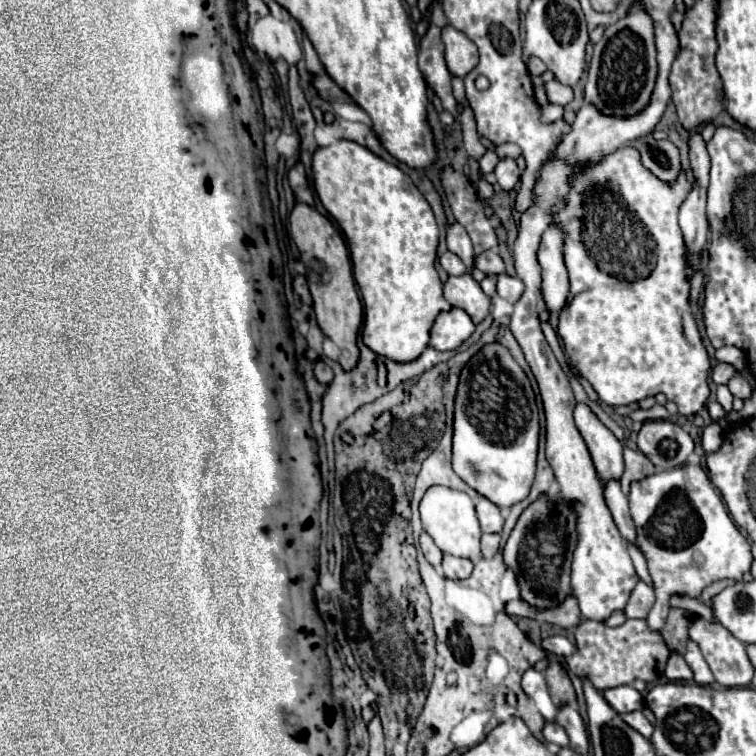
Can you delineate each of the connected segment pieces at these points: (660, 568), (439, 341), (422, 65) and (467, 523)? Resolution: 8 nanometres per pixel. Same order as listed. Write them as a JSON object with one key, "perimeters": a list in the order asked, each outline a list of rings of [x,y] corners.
{"perimeters":[[[[685,465],[635,481],[629,493],[629,511],[637,527],[637,545],[647,557],[657,597],[647,615],[647,623],[655,631],[661,631],[665,625],[671,595],[699,597],[713,581],[741,581],[743,573],[751,569],[751,543],[731,521],[719,491],[701,465]]],[[[463,309],[439,313],[431,327],[431,347],[437,351],[453,351],[471,337],[475,325]]],[[[429,25],[429,31],[419,41],[419,69],[431,87],[431,91],[441,99],[441,105],[445,111],[449,111],[459,121],[457,101],[451,91],[451,73],[443,59],[443,41],[441,41],[441,29],[435,25]]],[[[431,487],[421,505],[421,521],[423,521],[423,529],[433,537],[433,541],[437,543],[437,547],[453,557],[465,557],[465,559],[479,559],[481,557],[481,529],[477,525],[477,515],[475,515],[475,505],[469,499],[469,495],[461,493],[461,491],[453,491],[447,487]]]]}

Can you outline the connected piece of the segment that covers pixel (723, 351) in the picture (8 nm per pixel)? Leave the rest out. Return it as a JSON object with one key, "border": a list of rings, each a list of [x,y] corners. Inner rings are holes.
{"border":[[[721,347],[715,351],[715,361],[717,363],[727,363],[727,365],[733,365],[733,369],[737,371],[743,371],[745,367],[745,355],[741,349],[737,347]]]}

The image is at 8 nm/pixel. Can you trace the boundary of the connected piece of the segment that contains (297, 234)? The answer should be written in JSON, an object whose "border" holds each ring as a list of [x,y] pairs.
{"border":[[[297,203],[291,217],[291,235],[297,243],[297,249],[301,253],[301,261],[307,267],[307,283],[313,295],[313,309],[317,315],[317,323],[321,331],[339,347],[345,351],[345,355],[339,355],[339,365],[349,371],[355,369],[359,361],[359,347],[357,347],[357,335],[363,321],[363,305],[357,293],[353,267],[349,249],[341,237],[341,233],[333,227],[333,223],[319,215],[313,207],[305,203]]]}

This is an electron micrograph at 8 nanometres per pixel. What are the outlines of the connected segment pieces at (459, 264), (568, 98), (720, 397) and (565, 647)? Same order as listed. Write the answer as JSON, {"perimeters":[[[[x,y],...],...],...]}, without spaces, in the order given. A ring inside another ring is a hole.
{"perimeters":[[[[449,251],[439,257],[439,263],[441,263],[441,267],[447,271],[447,275],[465,275],[465,273],[467,273],[463,261],[461,261],[457,255],[449,253]]],[[[557,79],[545,83],[547,95],[551,103],[559,103],[559,105],[567,105],[573,101],[573,89],[569,89],[569,85],[561,85]]],[[[719,385],[719,387],[717,387],[717,401],[719,401],[721,407],[725,409],[725,415],[729,415],[729,413],[731,413],[733,395],[731,395],[731,391],[729,391],[725,385]]],[[[561,635],[543,639],[541,647],[543,647],[547,653],[555,653],[555,655],[563,655],[563,657],[573,655],[573,653],[577,651],[577,647],[575,647],[573,643],[571,643],[571,649],[569,649],[569,639],[565,639],[565,637],[561,637]]]]}

